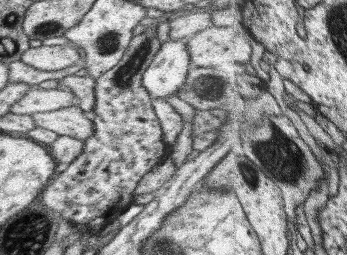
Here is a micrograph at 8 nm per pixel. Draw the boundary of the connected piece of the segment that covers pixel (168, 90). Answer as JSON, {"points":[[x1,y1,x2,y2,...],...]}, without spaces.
{"points":[[169,39,161,45,150,65,144,70,142,85,153,99,166,99,184,87,191,62,188,42]]}

